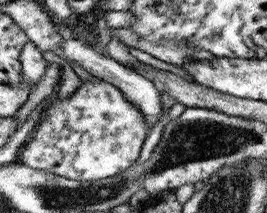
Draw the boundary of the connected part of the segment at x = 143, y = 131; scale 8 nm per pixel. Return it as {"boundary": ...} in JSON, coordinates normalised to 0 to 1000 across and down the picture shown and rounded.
{"boundary":[[[352,357],[345,385],[311,394],[258,455],[191,488],[180,540],[120,629],[97,690],[79,718],[79,765],[213,812],[258,840],[303,850],[356,850],[404,831],[431,831],[483,793],[517,751],[528,685],[551,643],[558,596],[539,568],[524,512],[464,455],[464,437],[427,394]]]}

